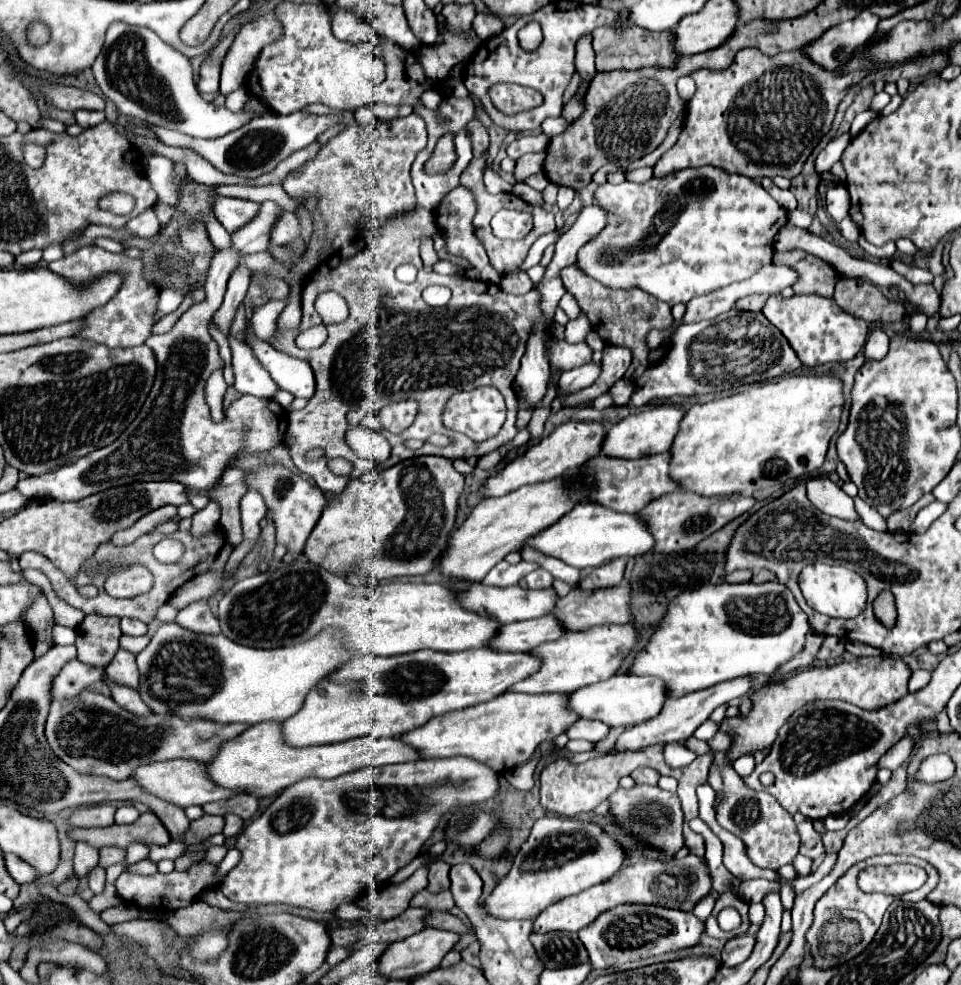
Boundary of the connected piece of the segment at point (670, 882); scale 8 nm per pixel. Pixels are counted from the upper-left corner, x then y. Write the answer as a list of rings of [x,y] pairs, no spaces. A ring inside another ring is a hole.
[[[688,854],[684,858],[674,860],[640,860],[632,866],[622,868],[612,880],[606,884],[598,884],[594,888],[588,888],[576,896],[570,896],[566,900],[560,900],[558,904],[552,904],[534,920],[536,932],[550,932],[550,930],[566,930],[566,932],[578,932],[592,924],[600,914],[620,906],[620,904],[654,904],[662,908],[676,908],[682,912],[690,912],[696,902],[700,902],[704,896],[712,892],[712,874],[708,868],[706,858],[700,858],[696,854]]]

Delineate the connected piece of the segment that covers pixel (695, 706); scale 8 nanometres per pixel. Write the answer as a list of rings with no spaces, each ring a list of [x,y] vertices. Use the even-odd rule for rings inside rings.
[[[728,680],[726,684],[716,684],[714,688],[704,688],[704,690],[698,690],[698,692],[690,692],[690,694],[684,694],[680,698],[670,698],[666,702],[666,708],[662,710],[662,716],[656,716],[654,720],[648,720],[646,724],[638,724],[634,728],[628,728],[620,734],[614,750],[618,754],[622,752],[638,752],[638,750],[644,750],[652,744],[668,744],[668,742],[678,742],[678,740],[686,740],[688,736],[694,734],[694,730],[706,722],[710,718],[710,714],[722,706],[722,704],[728,704],[730,700],[734,698],[740,698],[744,694],[748,694],[750,690],[750,680]]]

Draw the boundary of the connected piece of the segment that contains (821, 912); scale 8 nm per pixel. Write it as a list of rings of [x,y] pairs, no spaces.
[[[874,856],[874,858],[868,858],[864,862],[858,862],[854,868],[850,868],[836,884],[834,888],[830,888],[816,904],[816,910],[814,910],[814,924],[812,928],[808,930],[808,942],[810,946],[814,948],[814,954],[816,958],[820,958],[828,968],[828,966],[834,966],[834,964],[840,964],[840,962],[846,962],[850,958],[856,956],[856,952],[860,952],[860,948],[866,948],[866,944],[870,942],[870,936],[874,936],[874,930],[880,926],[882,922],[882,914],[884,910],[888,908],[888,904],[894,900],[892,896],[888,896],[880,893],[868,893],[862,892],[858,888],[858,870],[862,868],[870,868],[870,866],[884,864],[898,864],[898,862],[914,862],[918,866],[922,866],[926,872],[928,872],[928,882],[926,886],[922,888],[922,898],[936,888],[938,884],[938,872],[932,868],[932,864],[928,864],[926,860],[920,860],[914,856]]]

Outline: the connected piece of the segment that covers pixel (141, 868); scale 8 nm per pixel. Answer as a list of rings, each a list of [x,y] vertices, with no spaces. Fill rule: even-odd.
[[[142,860],[142,862],[136,862],[136,864],[132,864],[132,866],[128,866],[128,868],[126,868],[126,872],[142,874],[142,876],[150,876],[150,874],[154,874],[154,872],[157,871],[156,863],[150,860]]]

